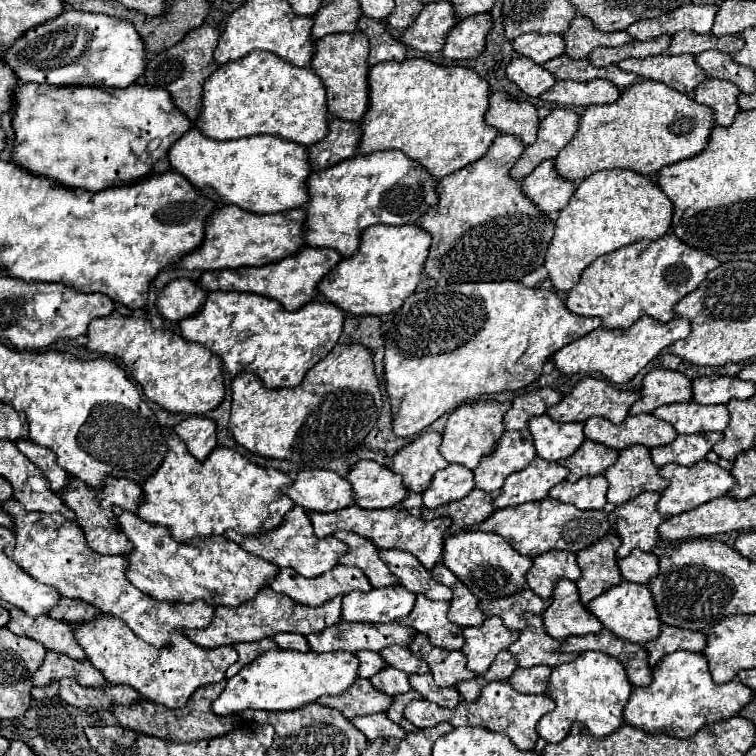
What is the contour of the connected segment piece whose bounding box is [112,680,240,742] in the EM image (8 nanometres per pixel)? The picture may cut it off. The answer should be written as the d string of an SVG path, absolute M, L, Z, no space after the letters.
M226 680L214 682L214 684L206 684L206 686L198 688L190 696L190 700L186 702L186 706L182 706L178 710L170 710L166 706L158 706L156 702L148 702L146 698L142 698L142 702L138 702L134 706L112 706L112 712L114 712L114 716L118 718L118 722L122 726L126 726L126 728L130 728L134 732L140 732L140 734L164 738L164 740L170 740L170 742L210 740L214 736L222 736L222 734L230 732L234 726L240 724L240 716L216 716L210 710L210 704L222 694L224 686L226 686Z

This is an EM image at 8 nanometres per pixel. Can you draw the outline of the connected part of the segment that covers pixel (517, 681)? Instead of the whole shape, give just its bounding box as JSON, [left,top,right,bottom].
[508,666,550,694]

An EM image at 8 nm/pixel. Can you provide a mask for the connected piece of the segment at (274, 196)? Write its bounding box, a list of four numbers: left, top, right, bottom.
[170,128,310,214]

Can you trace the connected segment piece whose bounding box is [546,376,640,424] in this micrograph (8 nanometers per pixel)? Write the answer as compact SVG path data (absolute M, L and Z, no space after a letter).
M592 376L582 378L570 394L566 394L562 398L562 402L558 402L556 406L552 406L550 410L546 410L546 414L554 420L554 422L586 422L592 416L602 416L614 424L620 424L626 416L628 410L632 408L632 404L640 398L638 392L626 392L626 390L618 390L614 386L610 386L606 380L598 380Z

